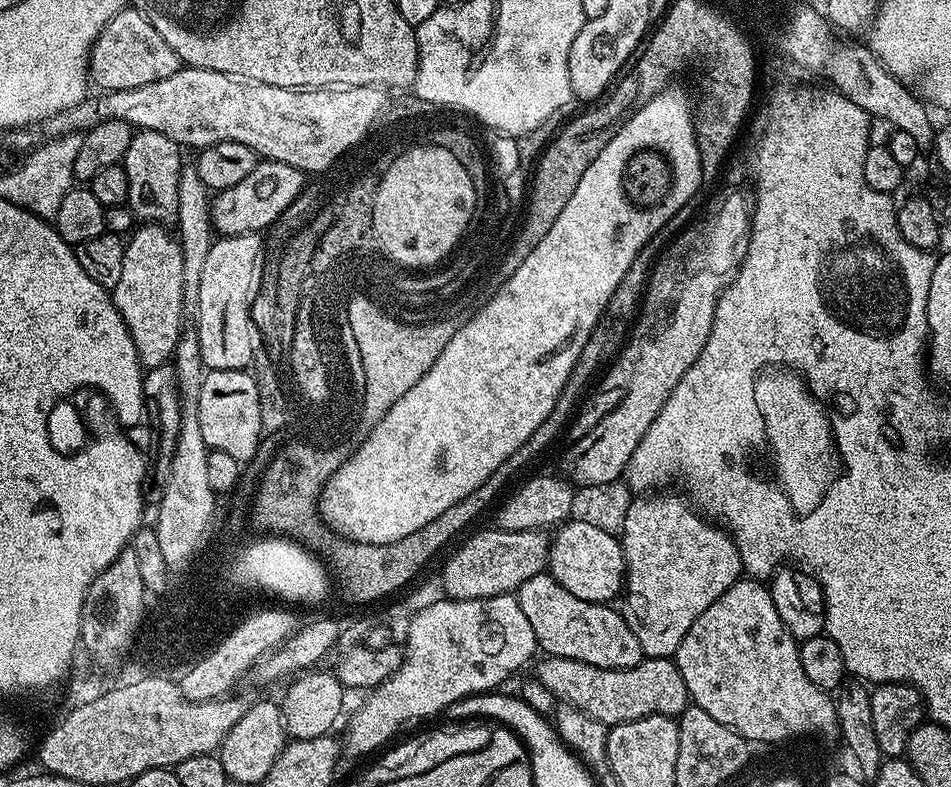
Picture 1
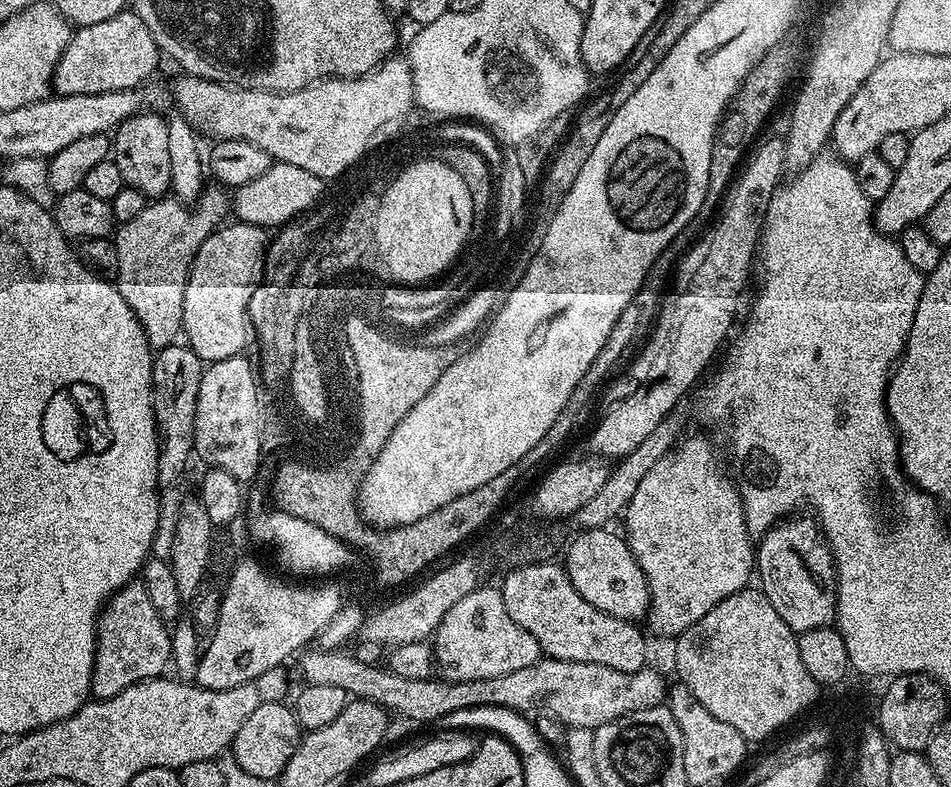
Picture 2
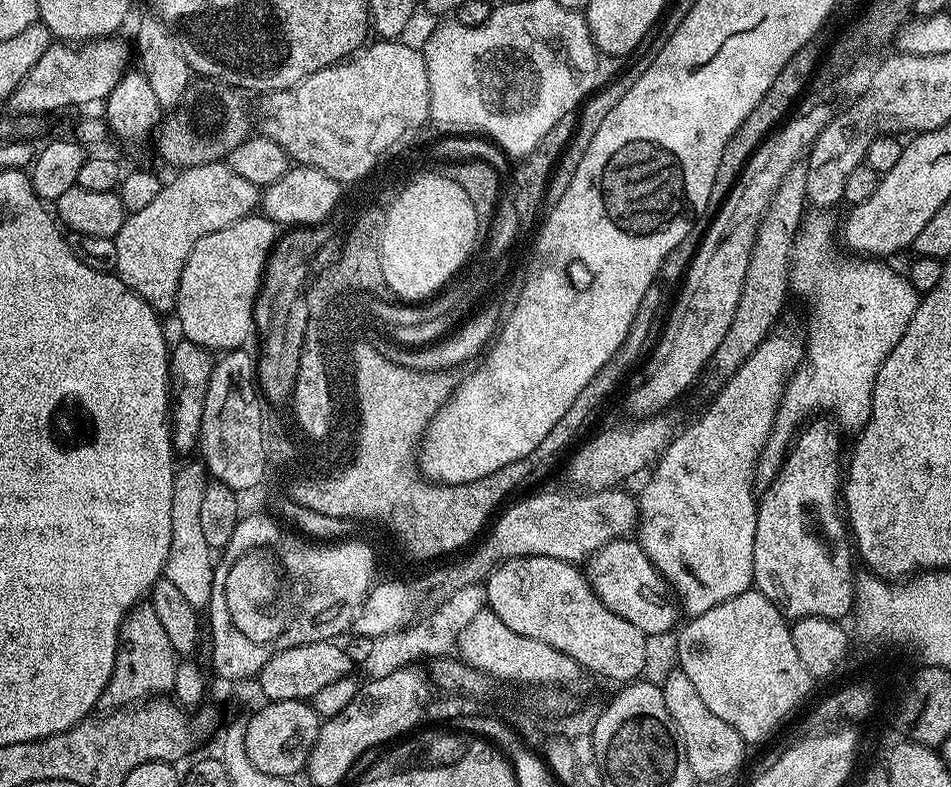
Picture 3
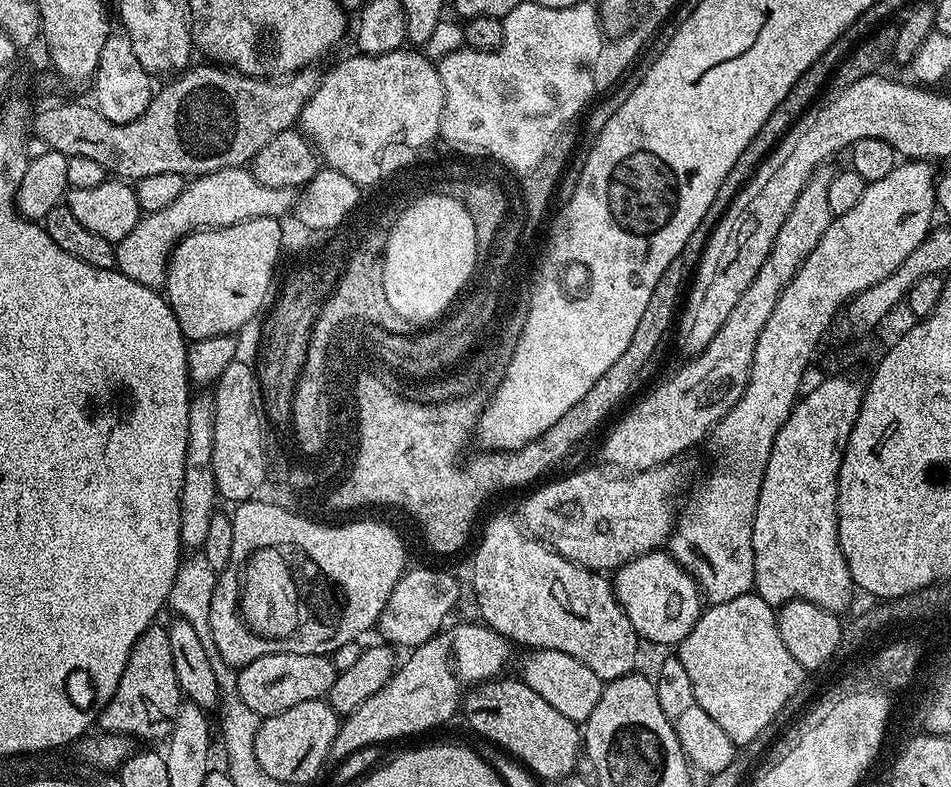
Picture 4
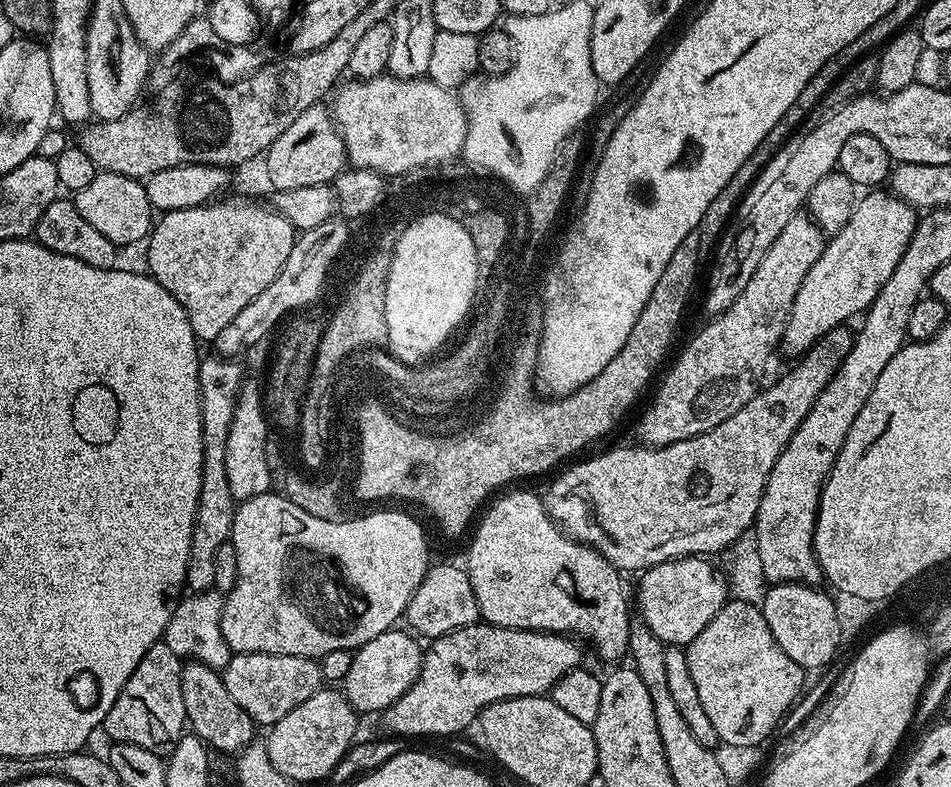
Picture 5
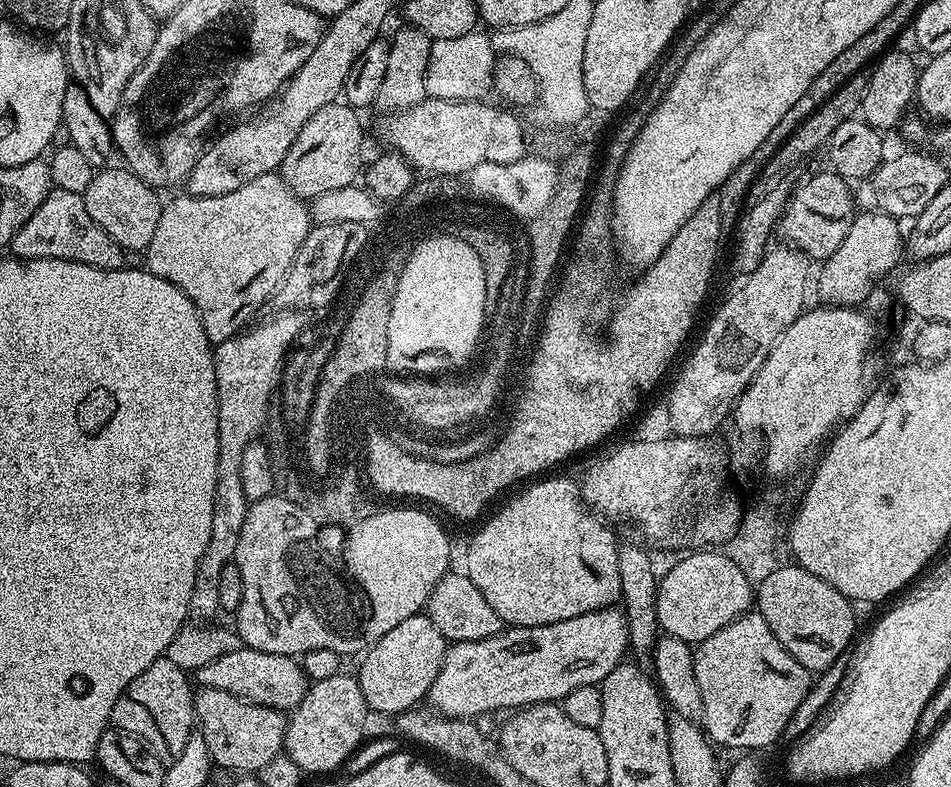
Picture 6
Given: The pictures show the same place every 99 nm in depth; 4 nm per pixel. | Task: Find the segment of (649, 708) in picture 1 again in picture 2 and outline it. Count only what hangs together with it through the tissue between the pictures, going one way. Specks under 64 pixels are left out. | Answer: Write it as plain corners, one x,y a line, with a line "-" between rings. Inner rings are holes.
308,650
299,657
300,672
304,675
303,683
305,685
317,684
318,686
339,686
341,690
346,690
349,697
358,700
369,700
375,704
381,704
389,713
395,714
397,712
400,716
405,716
408,720
417,720
420,724
428,724
431,722
439,722
439,720
446,714
450,714
454,710
470,710
478,706
502,706
509,708
515,712
523,712
525,714
547,714
556,722
564,724
568,730
594,730
598,726
602,726
606,722
614,722
623,716
634,714
638,710
646,710
650,706
658,706
664,704
666,700
666,692
664,696
664,680
655,672
651,666
640,668
637,672
626,673
622,670
611,669
609,666
587,664
586,662
570,662
569,660
553,660
551,658
542,658
538,662
534,662
534,666
522,666
522,670
513,670
511,674
498,674
498,678
474,678
473,680
446,680
443,678
429,678
426,680
419,680
418,678
402,678
398,674
394,674
387,667
381,666
379,663
367,664
358,659
355,654
348,650

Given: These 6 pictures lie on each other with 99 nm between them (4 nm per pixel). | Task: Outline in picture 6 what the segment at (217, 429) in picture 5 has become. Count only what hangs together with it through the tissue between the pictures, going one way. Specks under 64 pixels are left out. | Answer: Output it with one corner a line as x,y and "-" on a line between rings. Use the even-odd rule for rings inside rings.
284,310
281,313
281,316
276,316
257,328
249,327
241,334
215,345
212,354
212,360
216,364
214,374
218,402
218,482
214,490
214,522
210,530
210,542
206,546
206,554
202,554
202,562
198,564
194,594
190,594
188,620
193,625
207,625
215,621
212,619
216,612
221,611
218,582
222,579
222,570
226,570
226,566
236,559
238,538
242,534
242,522
246,522
250,503
246,498
246,490
242,490
240,471
244,452
263,430
264,423
268,420
268,403
271,400
273,403
286,357
305,331
303,311

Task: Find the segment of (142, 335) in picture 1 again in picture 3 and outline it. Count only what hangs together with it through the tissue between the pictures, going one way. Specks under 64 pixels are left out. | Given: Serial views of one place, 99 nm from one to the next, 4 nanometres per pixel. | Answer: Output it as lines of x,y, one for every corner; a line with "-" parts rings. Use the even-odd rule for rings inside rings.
219,162
206,165
190,165
181,167
172,181
161,183
158,194
152,201
137,212
125,215
122,230
114,237
118,246
118,266
115,275
129,292
138,294
157,314
171,313
176,307
176,291
182,270
186,266
186,258
190,250
206,234
214,230
222,230
243,216
253,215
262,200
261,189
254,182
246,182
228,168
227,163

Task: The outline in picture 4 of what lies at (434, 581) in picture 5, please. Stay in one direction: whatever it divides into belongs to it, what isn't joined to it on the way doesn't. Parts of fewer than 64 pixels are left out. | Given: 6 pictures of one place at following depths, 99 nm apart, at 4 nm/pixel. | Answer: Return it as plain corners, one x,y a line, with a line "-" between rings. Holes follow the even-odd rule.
409,567
394,586
378,621
378,632
389,645
411,650
422,646
445,627
448,615
460,600
460,584
440,568

